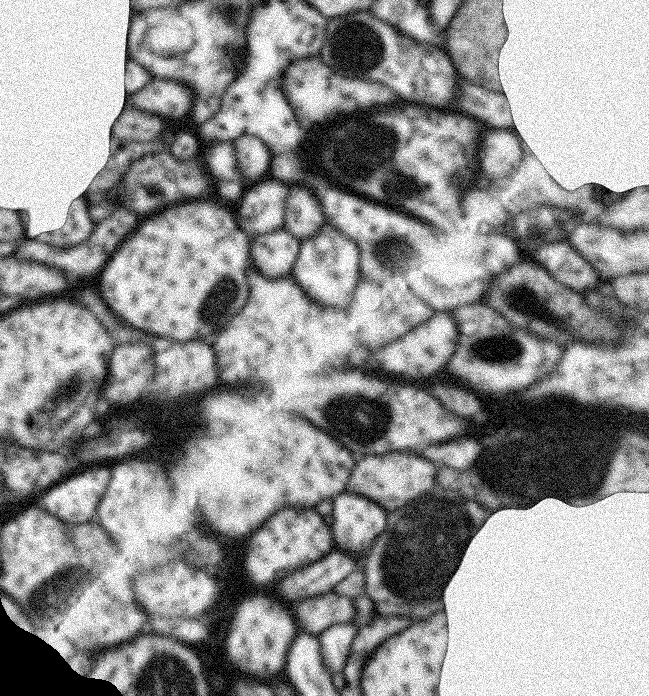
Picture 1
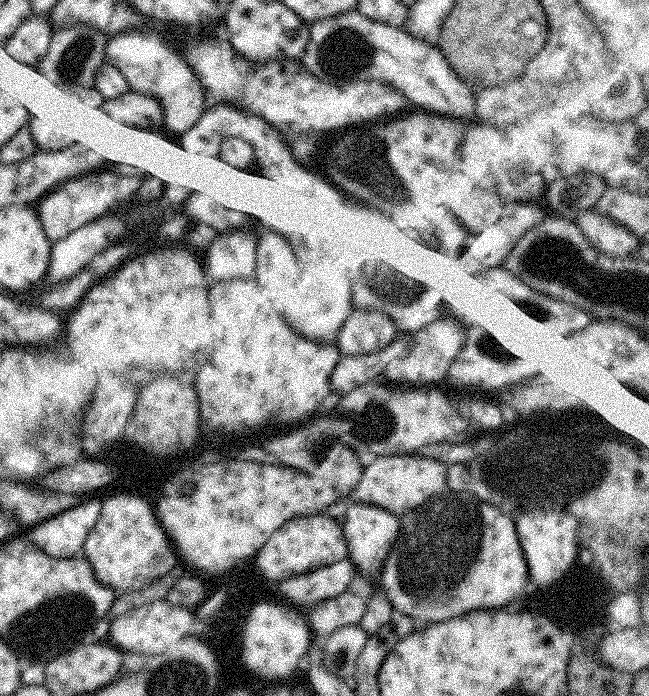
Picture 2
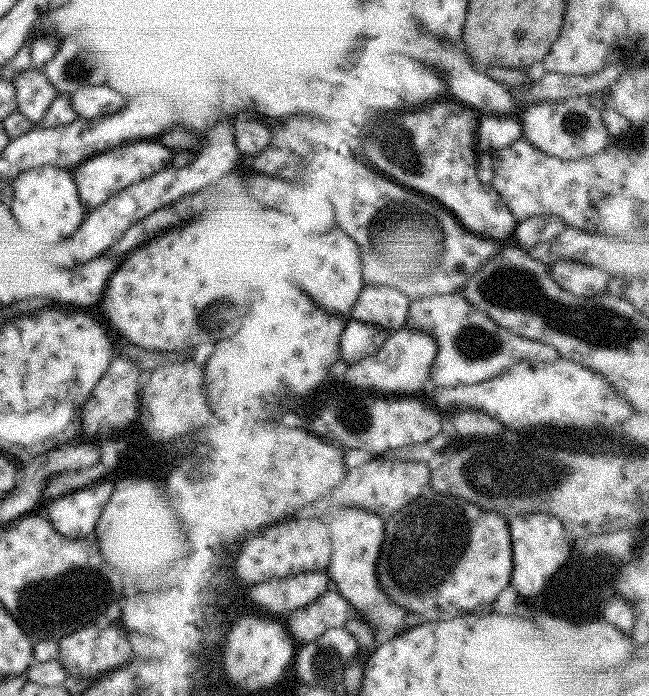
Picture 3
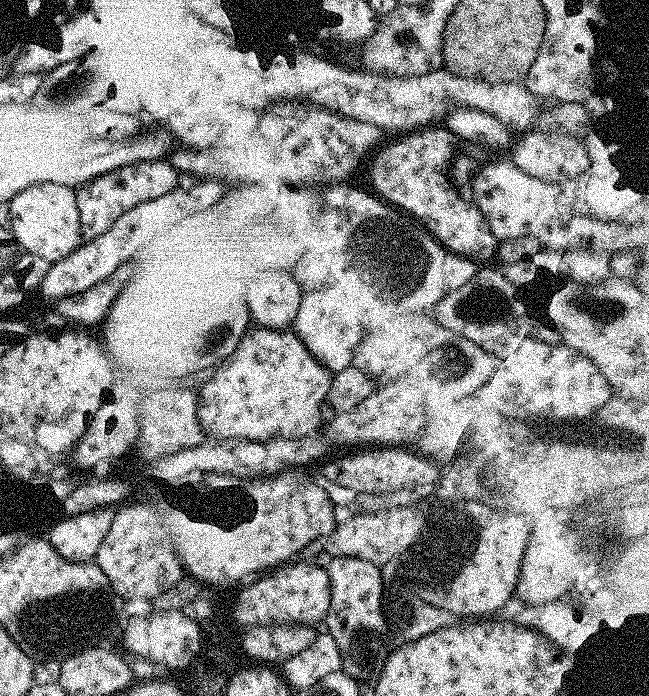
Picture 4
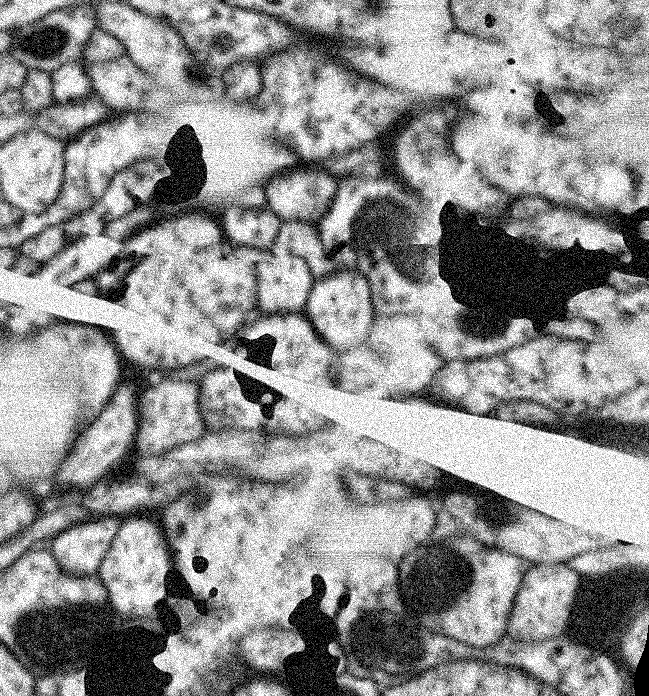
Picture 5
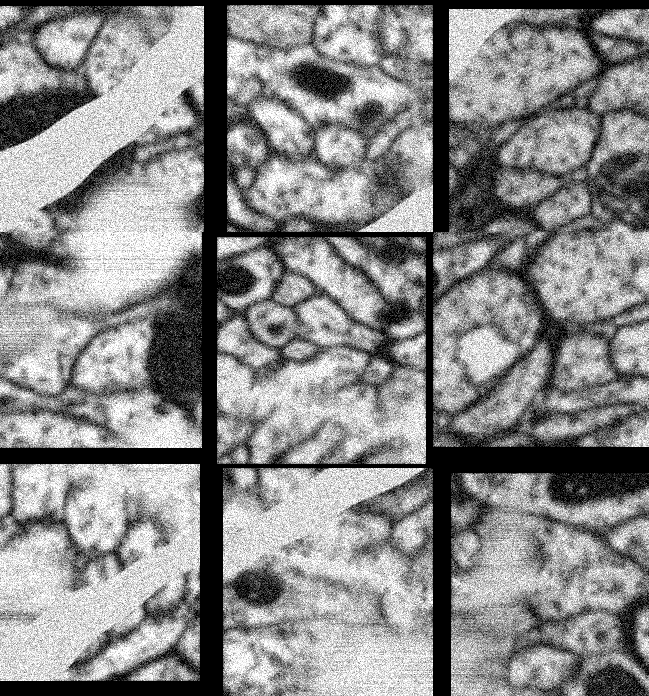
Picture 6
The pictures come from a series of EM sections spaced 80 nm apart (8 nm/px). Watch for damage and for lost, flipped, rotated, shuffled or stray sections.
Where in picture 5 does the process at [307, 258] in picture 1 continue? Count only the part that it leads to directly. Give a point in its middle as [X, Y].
[339, 306]

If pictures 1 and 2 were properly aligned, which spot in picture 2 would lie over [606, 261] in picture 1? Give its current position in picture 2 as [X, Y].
[638, 221]

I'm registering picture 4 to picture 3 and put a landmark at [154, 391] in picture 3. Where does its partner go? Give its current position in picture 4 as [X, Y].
[157, 412]

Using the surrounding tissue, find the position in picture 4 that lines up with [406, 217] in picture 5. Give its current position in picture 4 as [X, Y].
[403, 232]

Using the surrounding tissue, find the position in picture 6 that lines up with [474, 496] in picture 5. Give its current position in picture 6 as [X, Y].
[50, 258]

